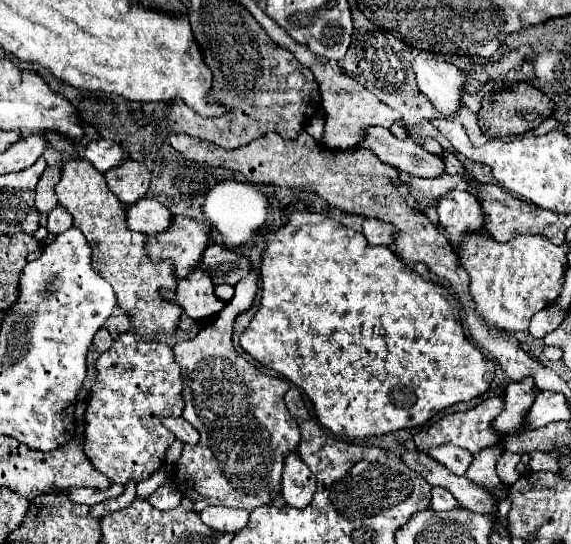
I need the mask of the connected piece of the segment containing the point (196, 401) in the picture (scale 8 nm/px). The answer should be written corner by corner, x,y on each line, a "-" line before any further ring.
252,270
246,278
242,278
234,286
236,294
222,308
218,318
206,324
194,340
180,342
174,348
174,358
182,368
182,384
184,384
182,418
188,420
200,432
200,442
196,446
186,444
180,460
174,464
174,480
182,496
188,496
194,502
194,512
200,512
204,506
228,506
252,512
254,508
268,504
268,500
280,492
284,456
296,450
300,442
298,424
290,416
284,404
284,394
288,392
290,382
262,372
258,366
242,358
232,346
234,318
252,306
256,296
256,280
258,280
258,270

